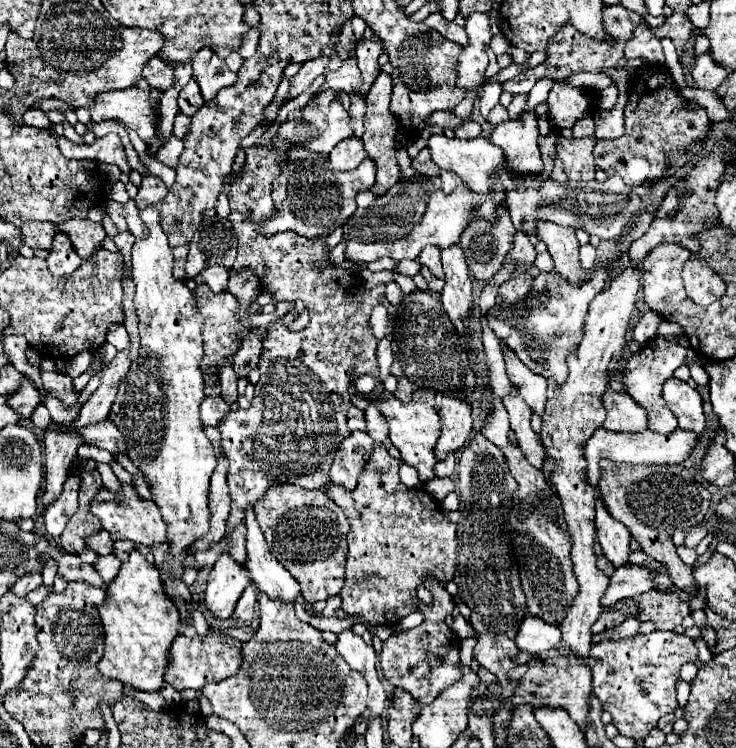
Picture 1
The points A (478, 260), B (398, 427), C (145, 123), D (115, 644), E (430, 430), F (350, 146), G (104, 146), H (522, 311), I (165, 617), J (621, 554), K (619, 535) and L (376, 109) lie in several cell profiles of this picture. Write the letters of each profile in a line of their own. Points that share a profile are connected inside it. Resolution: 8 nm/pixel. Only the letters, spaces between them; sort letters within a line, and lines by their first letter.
A
B E
C
D I
F
G
H
J K
L

